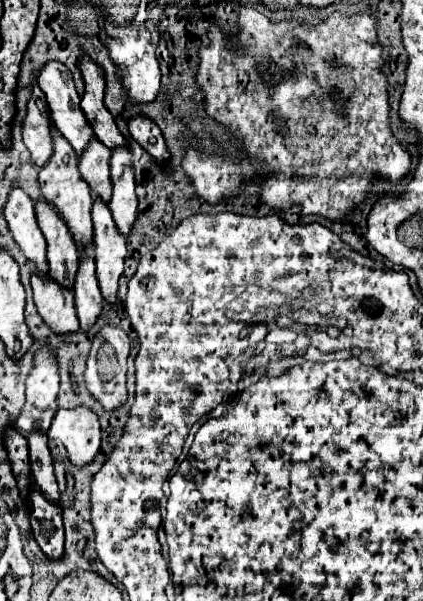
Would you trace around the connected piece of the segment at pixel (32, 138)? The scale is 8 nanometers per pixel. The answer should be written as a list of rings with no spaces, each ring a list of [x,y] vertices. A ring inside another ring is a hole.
[[[39,85],[33,87],[33,95],[27,105],[27,117],[23,123],[23,141],[31,151],[31,161],[37,167],[43,167],[53,153],[53,135],[51,135],[49,107]]]

